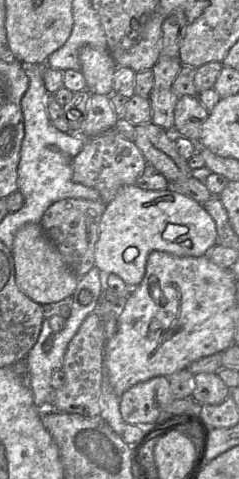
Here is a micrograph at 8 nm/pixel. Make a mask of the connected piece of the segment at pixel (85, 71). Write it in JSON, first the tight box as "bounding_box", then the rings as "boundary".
{"bounding_box":[78,45,117,96],"boundary":[[[86,45],[79,50],[78,58],[87,90],[91,94],[111,96],[117,64],[109,51]]]}

